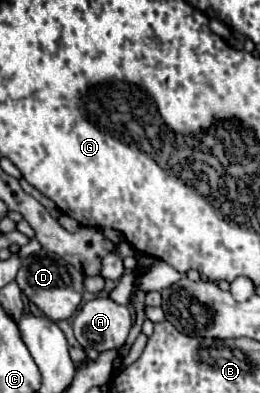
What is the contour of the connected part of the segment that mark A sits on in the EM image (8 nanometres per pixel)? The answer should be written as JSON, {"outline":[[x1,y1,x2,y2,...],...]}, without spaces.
{"outline":[[107,297,87,301,73,321,75,339,83,347,93,347,99,353,121,347,129,335,129,329,129,309]]}

